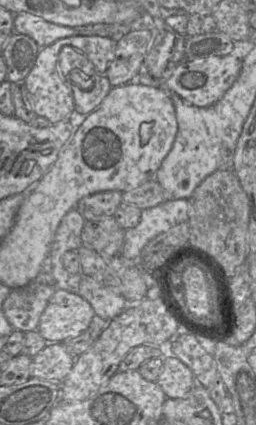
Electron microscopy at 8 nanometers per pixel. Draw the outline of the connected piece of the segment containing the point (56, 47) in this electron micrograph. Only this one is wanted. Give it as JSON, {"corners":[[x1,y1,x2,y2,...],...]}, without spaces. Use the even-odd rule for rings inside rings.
{"corners":[[55,41,43,47,38,52,35,63,23,81,23,87,28,94,28,100,33,110,40,116,47,118,52,124,69,120,75,113,73,92,66,83,58,63,59,53,67,44]]}

